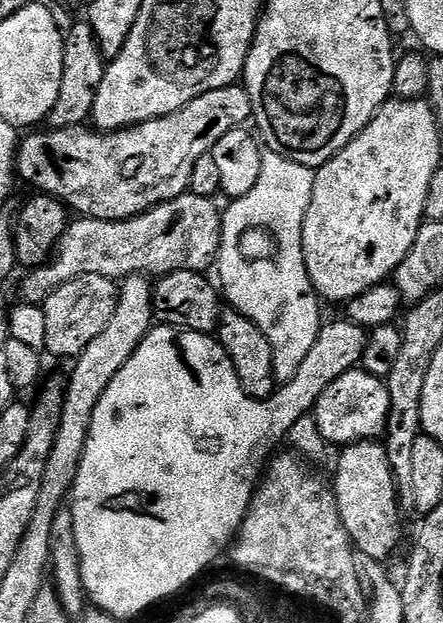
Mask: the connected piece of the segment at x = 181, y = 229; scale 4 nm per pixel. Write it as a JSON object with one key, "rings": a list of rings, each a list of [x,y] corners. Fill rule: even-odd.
{"rings":[[[190,190],[183,193],[182,196],[173,198],[169,202],[164,204],[158,204],[153,206],[148,212],[142,212],[137,214],[133,218],[128,220],[93,220],[90,218],[75,218],[68,223],[65,234],[59,240],[59,246],[57,251],[54,253],[52,259],[48,260],[47,263],[42,264],[39,268],[30,269],[26,273],[27,276],[19,284],[19,297],[18,299],[24,304],[38,304],[42,306],[47,301],[47,295],[53,290],[60,288],[65,282],[74,280],[76,276],[88,276],[89,274],[101,274],[105,278],[114,280],[116,282],[122,282],[127,279],[128,276],[137,276],[140,274],[150,274],[152,277],[158,278],[161,276],[167,276],[170,272],[202,272],[208,271],[207,267],[216,263],[219,255],[219,247],[221,246],[221,226],[223,225],[223,217],[221,215],[220,205],[215,205],[216,201],[209,196],[198,196],[193,194]]]}

